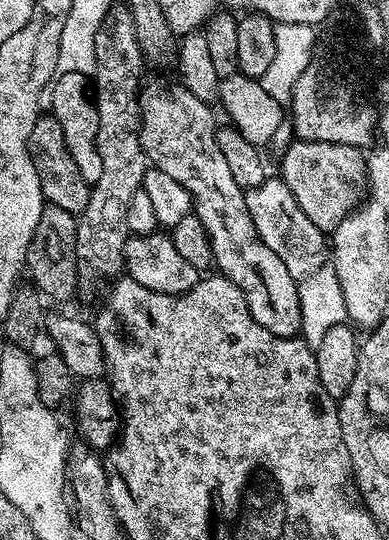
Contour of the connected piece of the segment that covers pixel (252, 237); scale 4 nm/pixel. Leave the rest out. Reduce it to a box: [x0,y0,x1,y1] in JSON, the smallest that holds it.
[139,81,303,339]

